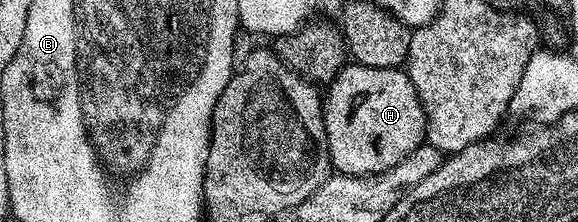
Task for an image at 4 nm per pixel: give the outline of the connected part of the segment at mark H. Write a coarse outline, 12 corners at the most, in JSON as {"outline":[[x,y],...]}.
{"outline":[[354,61],[322,96],[331,166],[376,175],[425,142],[406,70]]}

